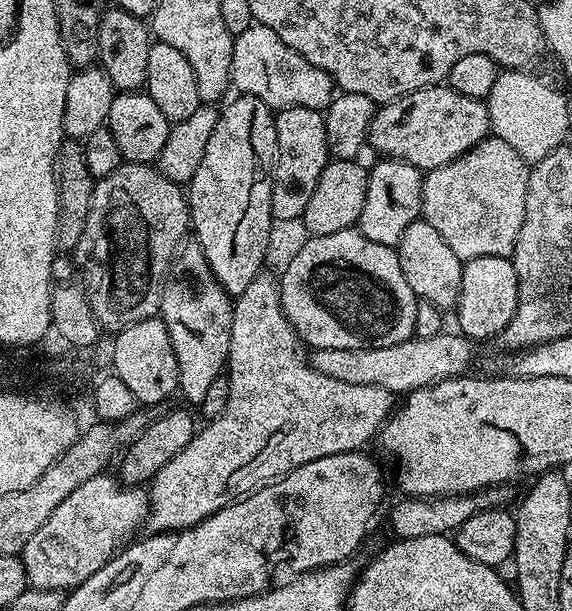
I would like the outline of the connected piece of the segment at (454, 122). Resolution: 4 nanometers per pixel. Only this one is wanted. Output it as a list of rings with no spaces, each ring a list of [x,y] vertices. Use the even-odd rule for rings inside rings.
[[[442,83],[384,102],[371,119],[367,145],[381,153],[377,155],[382,158],[406,161],[416,169],[428,171],[459,159],[490,133],[486,102],[479,97],[459,95],[459,91]]]

